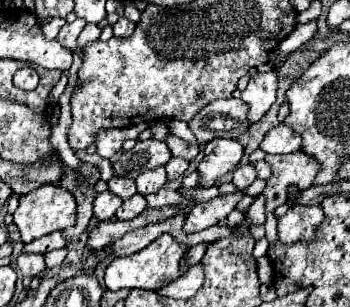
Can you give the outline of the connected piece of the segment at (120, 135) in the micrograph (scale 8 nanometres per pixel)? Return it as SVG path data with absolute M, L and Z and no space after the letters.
M142 122L134 128L100 128L100 132L96 132L96 154L110 160L126 140L136 138L142 130L150 127L151 124Z

